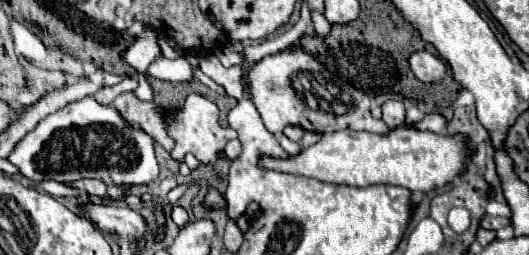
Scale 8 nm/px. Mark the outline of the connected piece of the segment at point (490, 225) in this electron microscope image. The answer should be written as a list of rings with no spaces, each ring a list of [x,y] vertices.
[[[486,215],[484,219],[482,219],[482,227],[484,229],[494,229],[494,231],[498,231],[498,229],[502,229],[502,227],[508,227],[510,225],[510,219],[506,219],[506,217],[490,217],[490,215]]]

